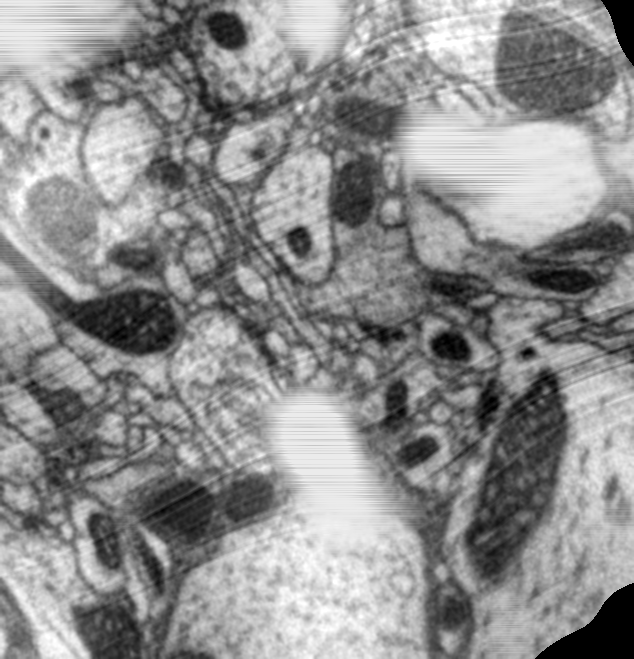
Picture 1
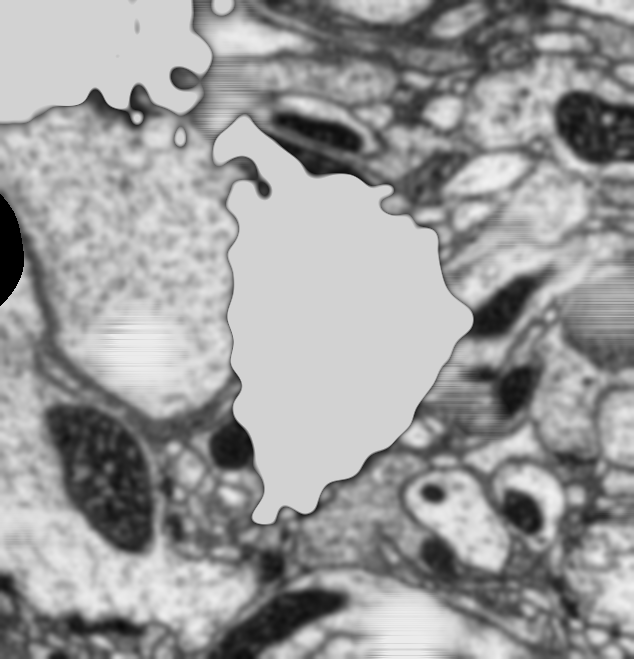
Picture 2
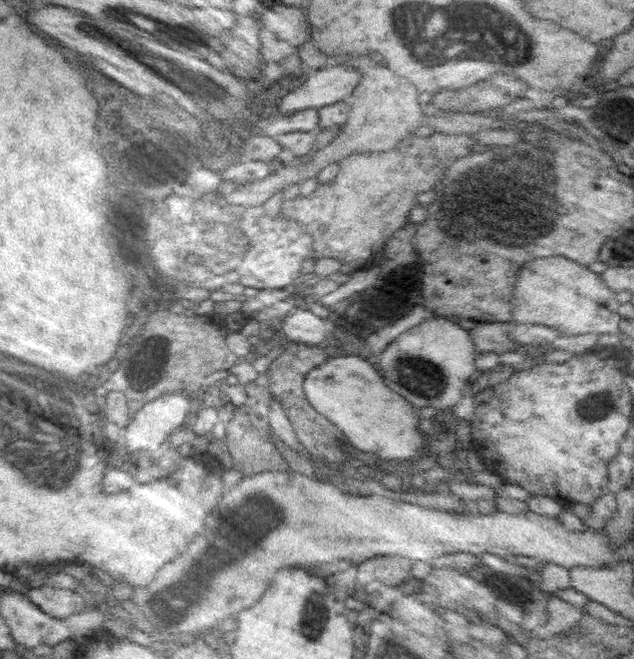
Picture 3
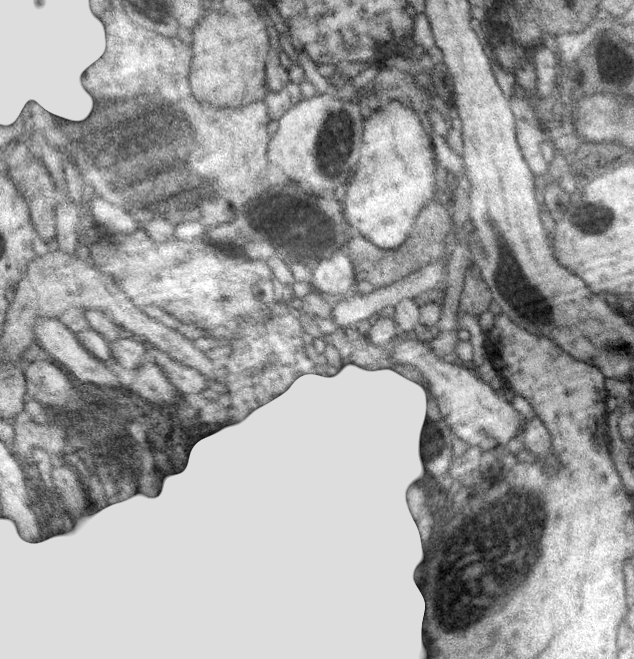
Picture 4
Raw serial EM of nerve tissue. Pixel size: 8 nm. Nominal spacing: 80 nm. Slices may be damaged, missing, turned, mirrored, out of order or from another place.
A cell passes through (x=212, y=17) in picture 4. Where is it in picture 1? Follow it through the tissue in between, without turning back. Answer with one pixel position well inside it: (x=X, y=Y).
(x=121, y=142)

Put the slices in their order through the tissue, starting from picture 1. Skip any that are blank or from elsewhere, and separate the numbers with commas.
1, 2, 3, 4

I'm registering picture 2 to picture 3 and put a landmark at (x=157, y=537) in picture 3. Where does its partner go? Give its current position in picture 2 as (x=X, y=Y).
(x=210, y=608)

